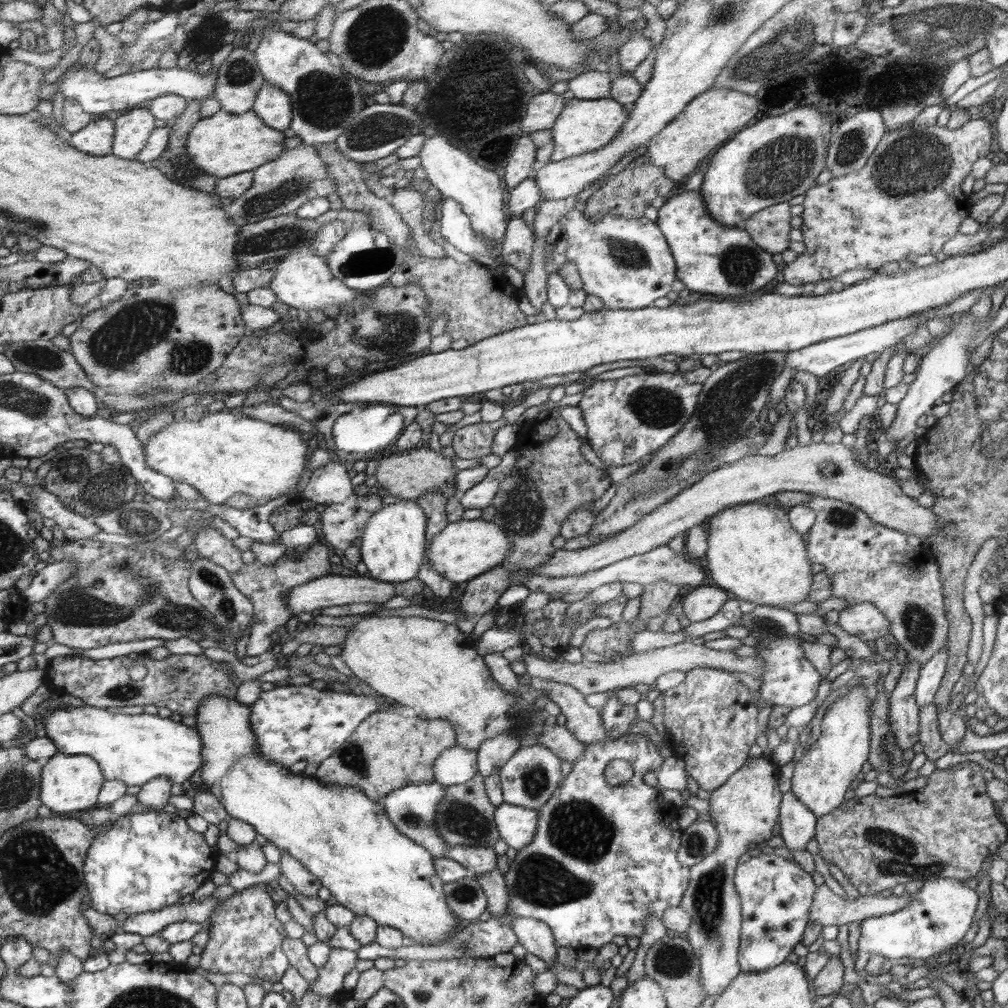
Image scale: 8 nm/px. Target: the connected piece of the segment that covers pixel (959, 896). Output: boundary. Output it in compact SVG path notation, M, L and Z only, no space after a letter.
M938 877L936 880L926 881L916 894L911 895L909 906L886 916L868 918L860 923L861 935L858 940L855 971L857 973L862 971L866 966L866 961L872 955L882 955L893 962L899 958L914 958L918 964L927 962L945 948L950 949L956 944L961 944L964 934L972 926L972 919L977 911L978 902L976 889L966 887L965 880L956 879L956 877Z

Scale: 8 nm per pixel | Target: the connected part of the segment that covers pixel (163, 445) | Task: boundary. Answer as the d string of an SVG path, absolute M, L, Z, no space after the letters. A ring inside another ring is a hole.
M228 409L205 412L197 421L184 418L180 422L174 421L150 435L150 439L143 446L150 468L174 481L192 485L212 504L225 504L226 499L236 493L252 496L255 504L258 504L260 498L272 500L284 494L296 496L300 492L304 464L310 454L308 442L302 440L298 432L281 425L255 420L254 417L244 414L232 414Z

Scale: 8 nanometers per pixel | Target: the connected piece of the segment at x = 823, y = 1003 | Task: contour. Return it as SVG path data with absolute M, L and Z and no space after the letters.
M826 953L826 956L830 961L813 978L814 982L811 984L814 987L814 994L817 996L819 1007L830 1007L830 1004L838 996L844 985L844 979L842 979L844 964L840 956L830 955L830 953Z

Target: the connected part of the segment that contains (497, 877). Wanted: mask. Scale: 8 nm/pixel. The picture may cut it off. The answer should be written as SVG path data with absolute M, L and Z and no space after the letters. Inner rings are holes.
M496 866L496 869L488 873L471 874L472 878L481 884L484 895L487 897L487 909L492 916L506 917L508 896L504 875Z

